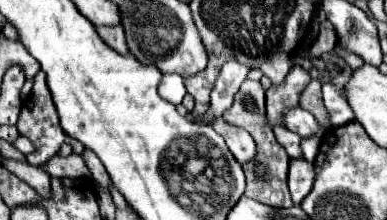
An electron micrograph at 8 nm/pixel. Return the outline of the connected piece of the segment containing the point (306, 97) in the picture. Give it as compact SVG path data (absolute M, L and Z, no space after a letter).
M313 80L313 82L307 84L307 88L301 92L299 104L301 104L301 108L309 110L321 126L325 126L327 130L331 128L329 114L325 112L325 106L323 106L323 100L321 100L321 82L319 80Z

